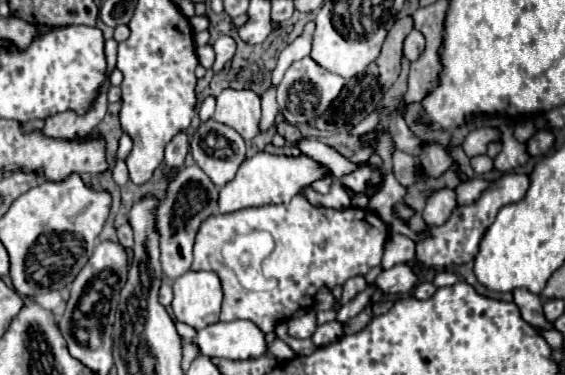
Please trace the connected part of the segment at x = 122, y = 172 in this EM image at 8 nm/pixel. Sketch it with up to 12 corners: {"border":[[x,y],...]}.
{"border":[[118,160],[112,169],[117,185],[129,180],[125,161]]}

